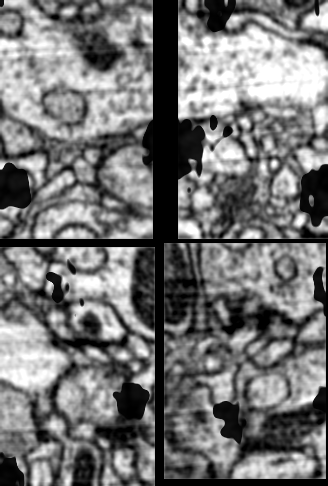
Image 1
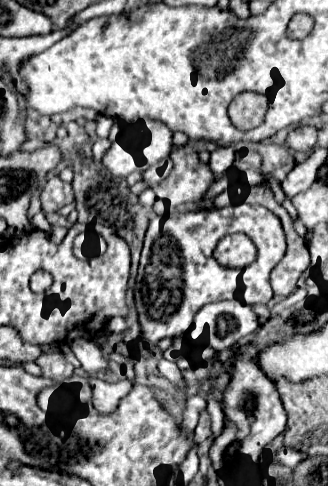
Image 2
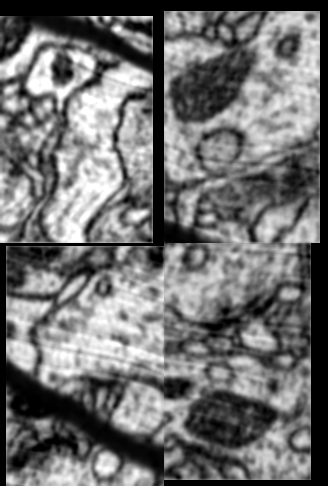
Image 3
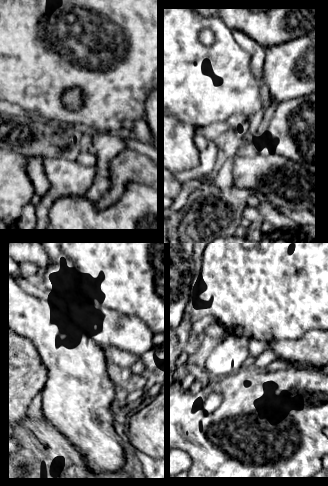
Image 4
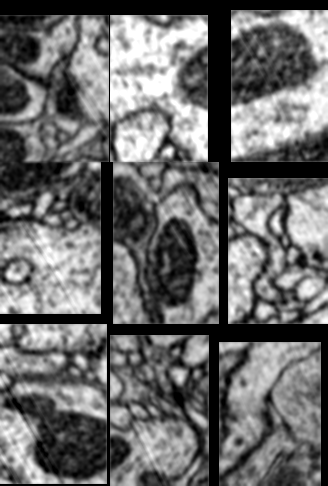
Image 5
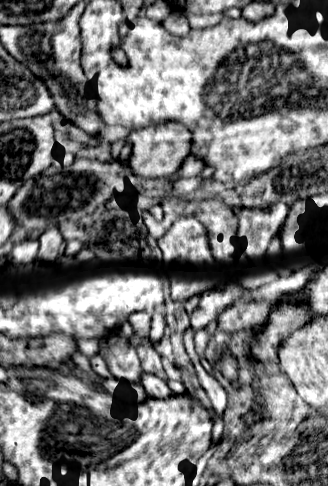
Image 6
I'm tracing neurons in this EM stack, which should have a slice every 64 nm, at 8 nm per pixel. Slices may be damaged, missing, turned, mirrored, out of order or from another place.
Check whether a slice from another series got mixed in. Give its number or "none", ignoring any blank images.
none

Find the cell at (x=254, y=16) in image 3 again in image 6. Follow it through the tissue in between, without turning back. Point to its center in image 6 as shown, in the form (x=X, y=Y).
(x=255, y=11)

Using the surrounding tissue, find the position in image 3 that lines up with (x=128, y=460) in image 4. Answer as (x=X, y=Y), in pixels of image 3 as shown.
(x=42, y=226)

